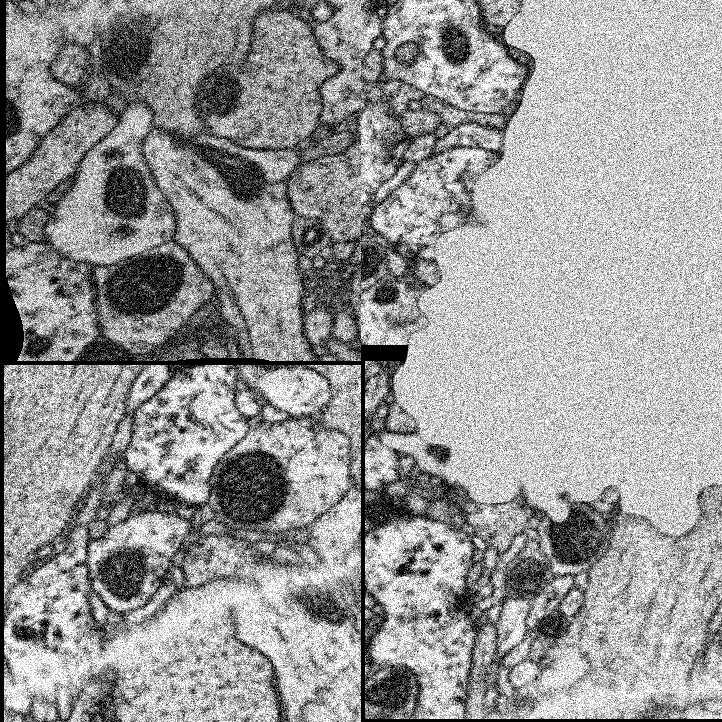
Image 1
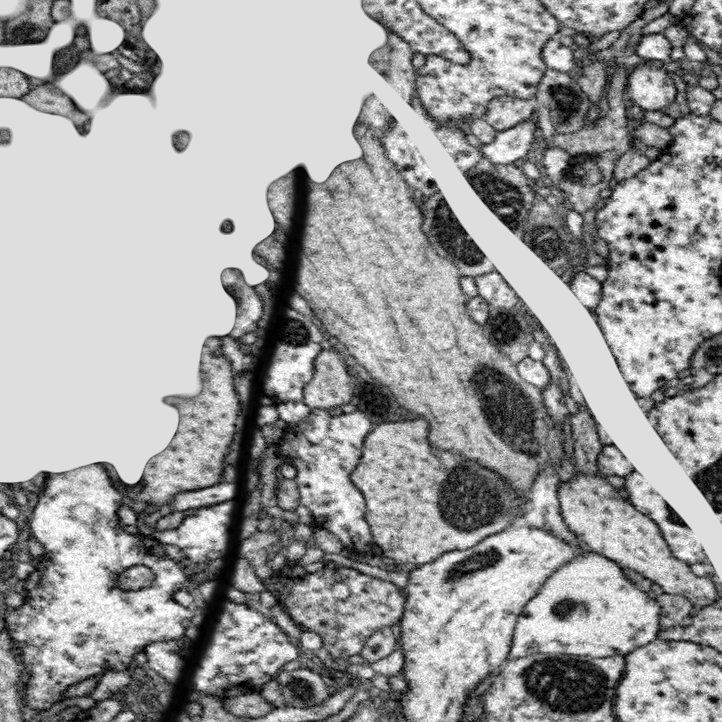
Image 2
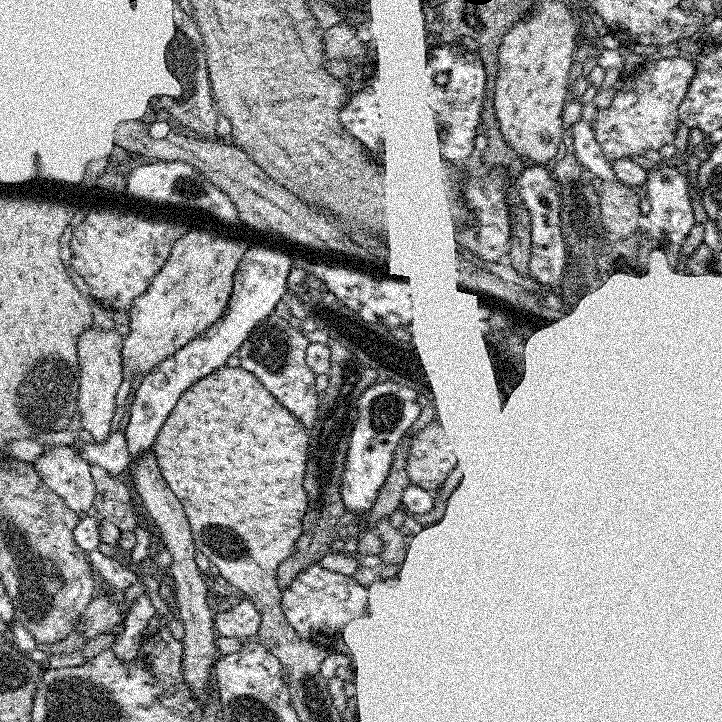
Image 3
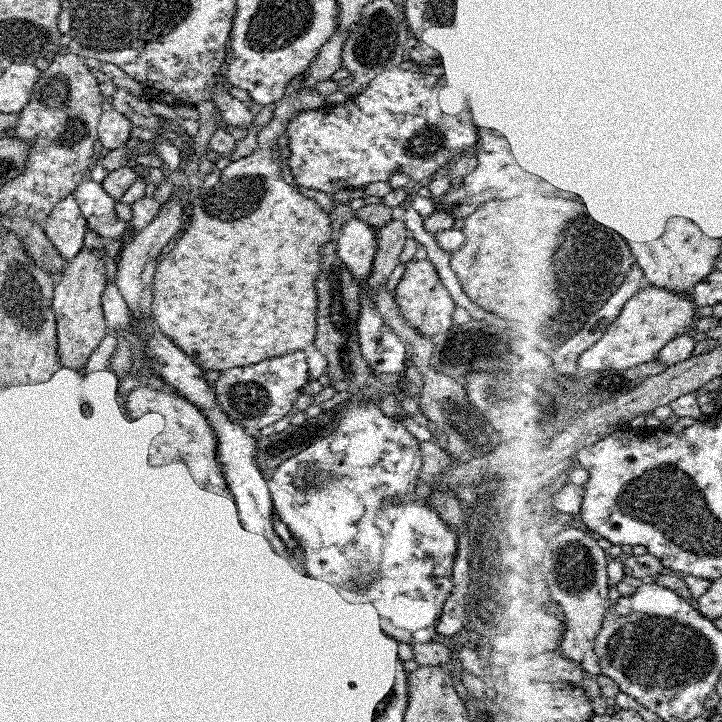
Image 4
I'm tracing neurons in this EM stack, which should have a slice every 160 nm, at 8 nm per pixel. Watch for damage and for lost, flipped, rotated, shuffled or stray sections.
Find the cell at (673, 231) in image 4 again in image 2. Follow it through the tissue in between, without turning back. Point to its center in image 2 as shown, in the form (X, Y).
(459, 614)

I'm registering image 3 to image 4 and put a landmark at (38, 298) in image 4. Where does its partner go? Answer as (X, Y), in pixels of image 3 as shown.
(59, 416)

